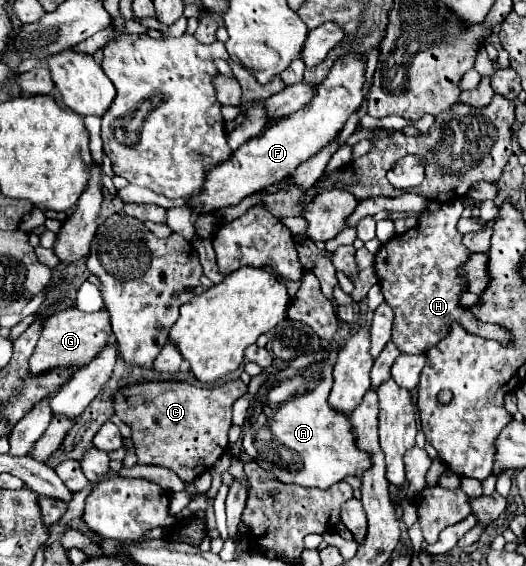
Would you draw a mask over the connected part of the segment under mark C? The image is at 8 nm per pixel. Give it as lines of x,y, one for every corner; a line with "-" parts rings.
239,378
217,388
197,388
189,382
139,382
121,386
121,390
115,392
113,402
115,414
131,428
131,436
137,446
137,462
145,466
165,466
173,470
185,484
191,484
199,474
213,468
221,454
225,454
229,446
227,432
231,428
231,406
245,392
247,386

